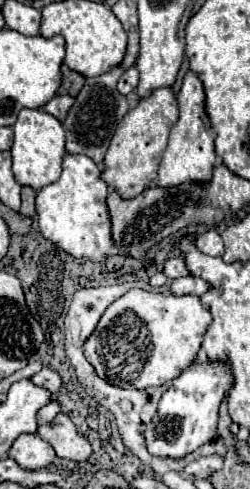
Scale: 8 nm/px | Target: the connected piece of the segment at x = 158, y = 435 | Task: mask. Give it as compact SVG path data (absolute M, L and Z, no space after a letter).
M202 361L186 367L164 391L158 403L158 417L154 417L144 429L148 451L158 457L182 459L202 443L212 441L218 435L220 403L230 393L232 385L234 375L230 375L230 363Z

